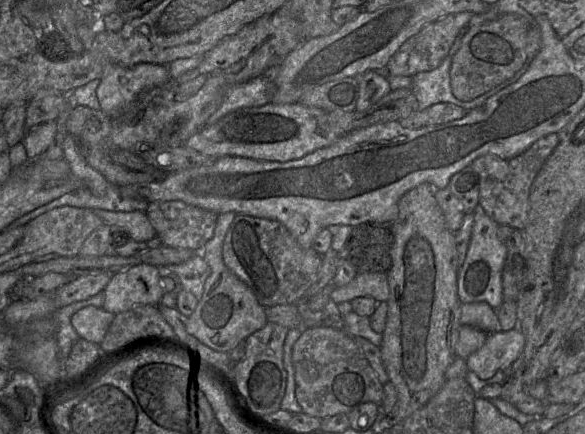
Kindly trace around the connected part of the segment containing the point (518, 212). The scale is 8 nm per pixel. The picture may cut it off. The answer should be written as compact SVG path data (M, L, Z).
M551 133L514 158L503 159L495 155L476 158L471 166L479 176L479 207L498 224L523 231L528 219L531 185L558 143L559 134Z

